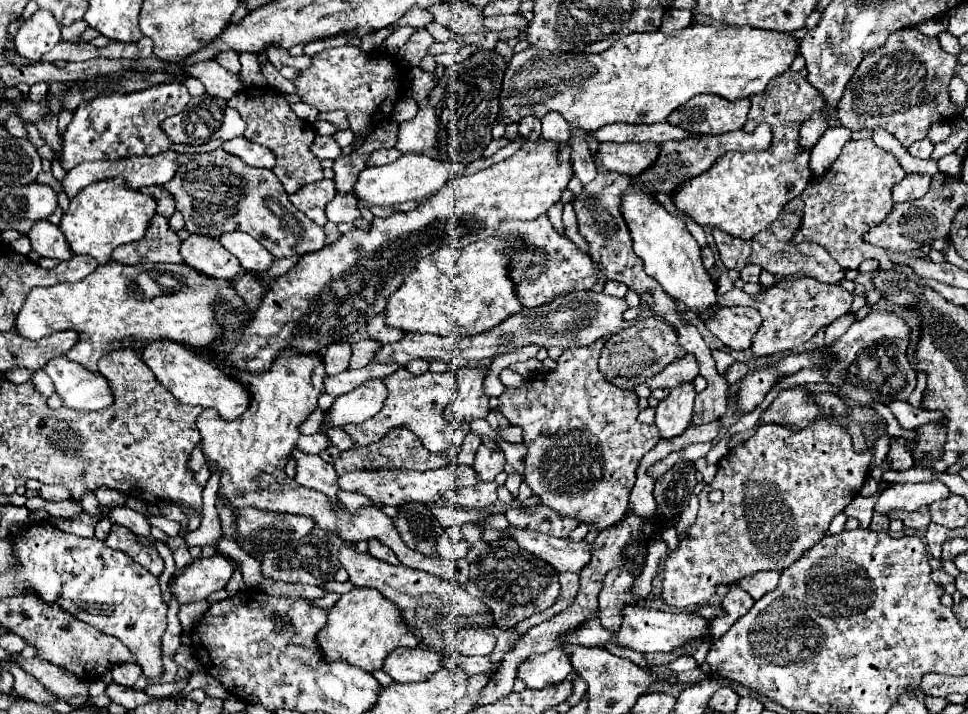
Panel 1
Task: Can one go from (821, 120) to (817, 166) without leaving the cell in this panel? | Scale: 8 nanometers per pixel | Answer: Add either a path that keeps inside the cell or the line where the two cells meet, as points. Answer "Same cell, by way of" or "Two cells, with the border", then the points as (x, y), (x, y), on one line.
Two cells, with the border (811, 150), (818, 144), (818, 141), (822, 138), (824, 131), (827, 131), (829, 129), (829, 126)

